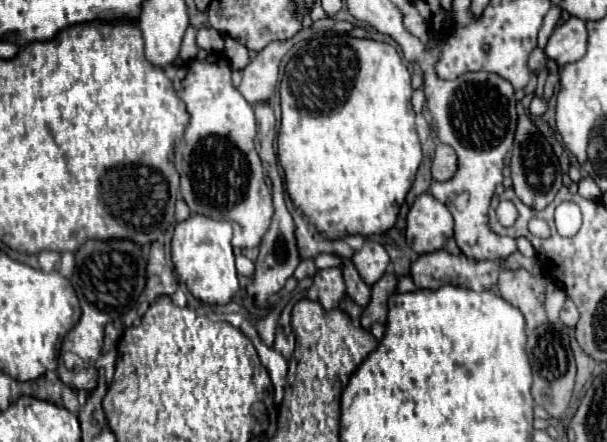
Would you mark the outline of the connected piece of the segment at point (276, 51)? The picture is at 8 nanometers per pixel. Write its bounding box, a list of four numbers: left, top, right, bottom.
[240,40,290,106]

